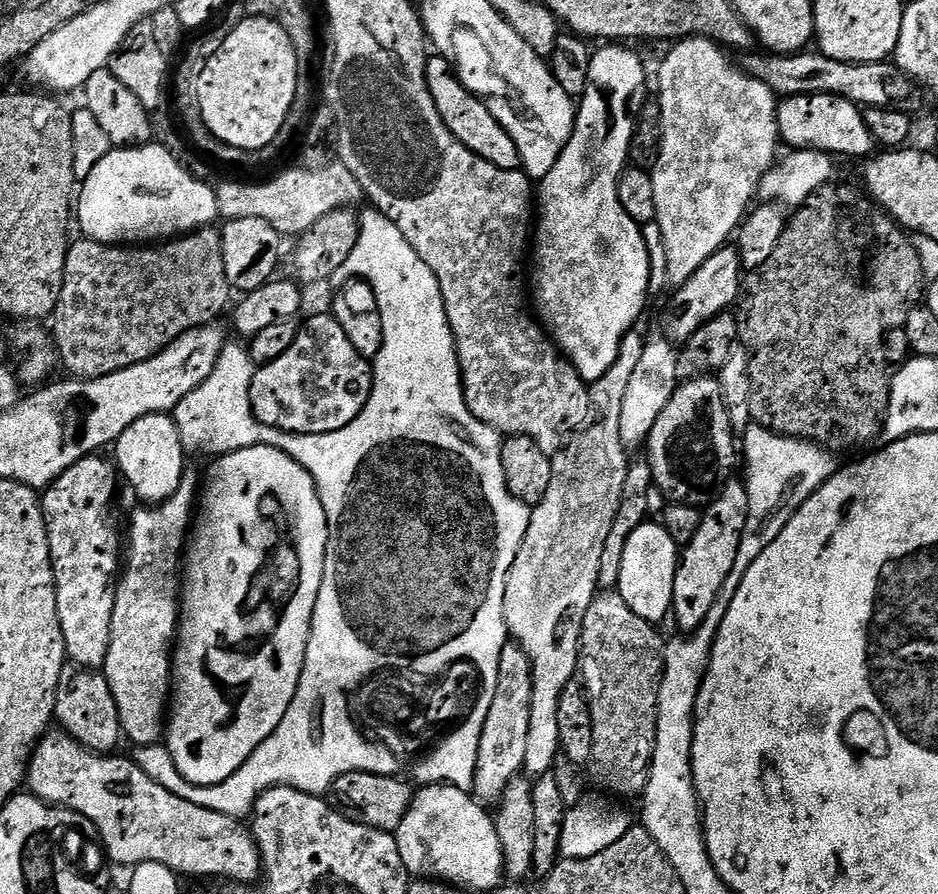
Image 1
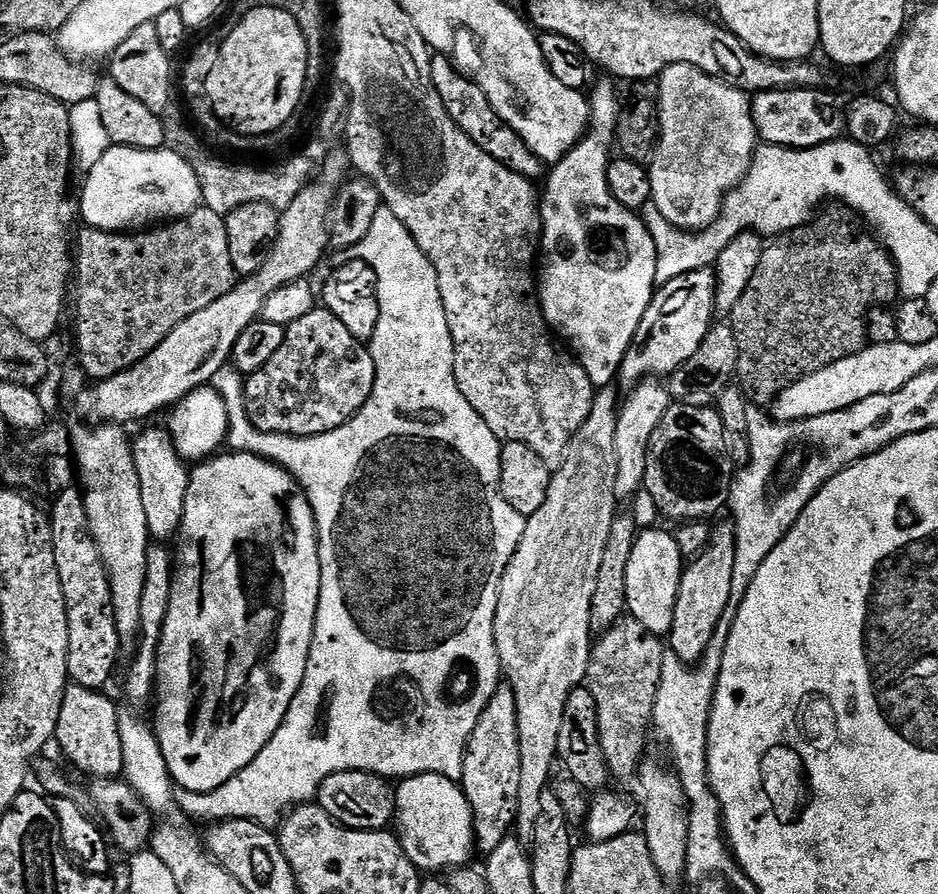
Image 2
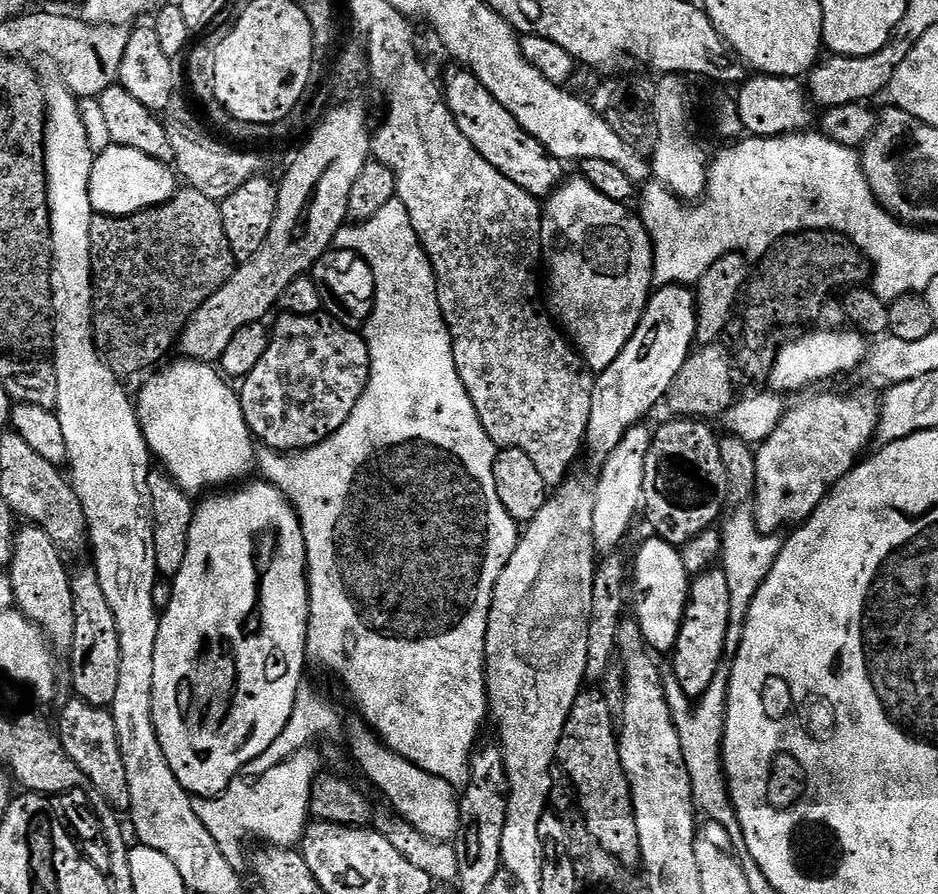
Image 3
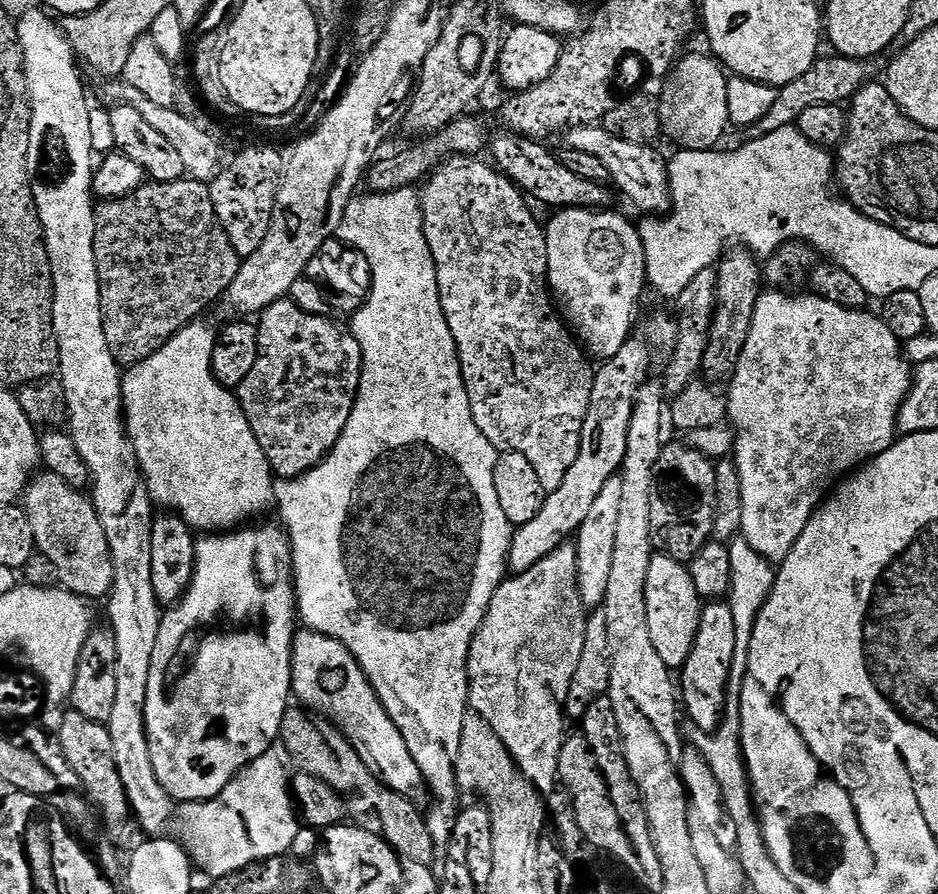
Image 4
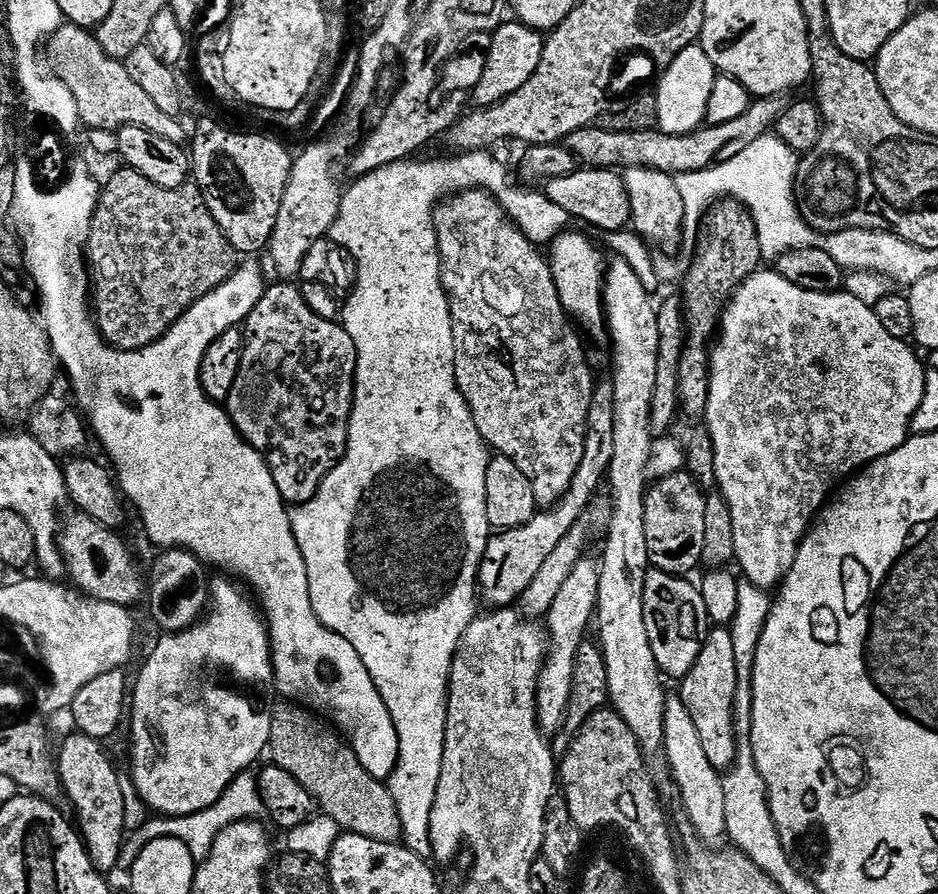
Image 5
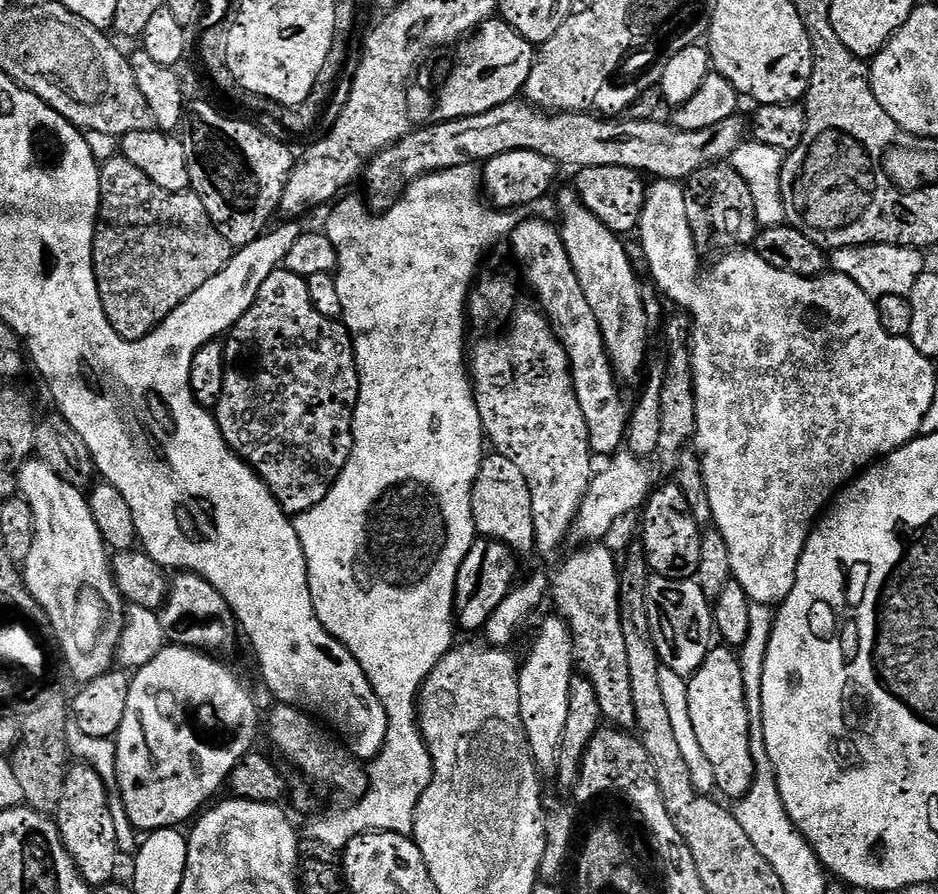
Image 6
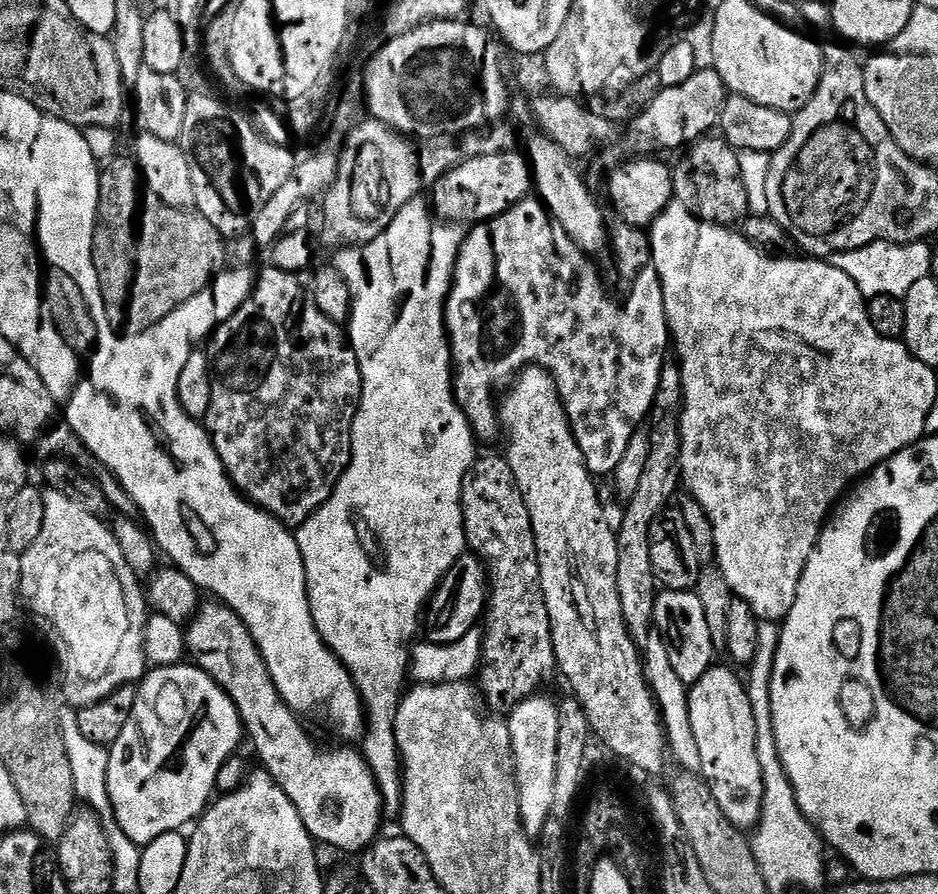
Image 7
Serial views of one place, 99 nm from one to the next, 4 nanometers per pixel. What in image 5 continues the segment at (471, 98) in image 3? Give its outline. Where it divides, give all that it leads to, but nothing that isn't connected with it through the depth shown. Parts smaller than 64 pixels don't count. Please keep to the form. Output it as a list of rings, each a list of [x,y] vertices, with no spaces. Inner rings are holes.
[[[577,167],[576,171],[566,174],[566,178],[554,178],[543,185],[542,191],[548,195],[550,202],[562,206],[566,214],[573,221],[581,220],[592,228],[601,228],[604,232],[620,232],[626,229],[632,222],[632,207],[630,206],[630,194],[626,190],[626,182],[619,171],[610,168]]]

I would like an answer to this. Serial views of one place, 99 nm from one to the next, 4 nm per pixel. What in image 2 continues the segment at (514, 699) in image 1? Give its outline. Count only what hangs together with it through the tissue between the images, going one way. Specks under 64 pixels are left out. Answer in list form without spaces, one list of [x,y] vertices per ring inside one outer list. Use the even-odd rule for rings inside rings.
[[[507,686],[497,688],[493,696],[487,697],[480,708],[482,715],[468,739],[462,762],[462,778],[458,781],[466,794],[466,802],[472,811],[472,834],[477,853],[493,852],[516,822],[518,798],[522,786],[522,762],[520,761],[520,743],[518,742],[518,702],[514,702],[514,690]]]

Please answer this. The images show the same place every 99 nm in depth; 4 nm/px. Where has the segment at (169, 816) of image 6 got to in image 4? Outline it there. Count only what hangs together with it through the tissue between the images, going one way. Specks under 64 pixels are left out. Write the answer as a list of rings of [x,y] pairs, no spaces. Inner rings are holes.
[[[252,526],[197,539],[192,581],[180,603],[163,613],[158,642],[154,642],[144,703],[144,734],[160,788],[176,802],[213,800],[237,772],[273,747],[284,712],[290,707],[292,637],[298,626],[292,546],[283,527],[248,527]]]

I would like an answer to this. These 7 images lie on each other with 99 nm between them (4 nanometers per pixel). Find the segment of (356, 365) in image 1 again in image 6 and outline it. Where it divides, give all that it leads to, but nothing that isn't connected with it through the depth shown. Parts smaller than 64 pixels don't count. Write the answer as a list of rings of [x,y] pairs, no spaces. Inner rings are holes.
[[[281,266],[270,274],[270,278],[266,278],[266,282],[262,282],[262,290],[258,290],[258,298],[250,306],[250,310],[246,310],[246,314],[242,314],[242,318],[237,324],[233,324],[227,333],[224,365],[226,374],[222,382],[222,398],[214,409],[216,425],[220,427],[222,438],[226,438],[228,447],[252,467],[252,471],[268,487],[270,494],[274,494],[274,498],[284,507],[285,512],[289,514],[309,512],[311,508],[318,506],[318,502],[322,502],[322,498],[326,498],[326,494],[342,474],[352,453],[352,419],[360,397],[360,375],[356,369],[356,352],[352,348],[352,338],[348,329],[343,323],[318,314],[318,310],[314,310],[314,302],[310,302],[307,279]]]

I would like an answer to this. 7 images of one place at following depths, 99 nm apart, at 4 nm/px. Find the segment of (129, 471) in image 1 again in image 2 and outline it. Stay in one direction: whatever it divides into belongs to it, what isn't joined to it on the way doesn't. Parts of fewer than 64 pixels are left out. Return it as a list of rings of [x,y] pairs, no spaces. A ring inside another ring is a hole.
[[[163,427],[148,428],[140,437],[135,437],[132,453],[134,467],[138,469],[138,482],[142,486],[142,506],[146,510],[149,537],[156,542],[171,541],[179,533],[182,514],[186,510],[189,465],[176,453]]]

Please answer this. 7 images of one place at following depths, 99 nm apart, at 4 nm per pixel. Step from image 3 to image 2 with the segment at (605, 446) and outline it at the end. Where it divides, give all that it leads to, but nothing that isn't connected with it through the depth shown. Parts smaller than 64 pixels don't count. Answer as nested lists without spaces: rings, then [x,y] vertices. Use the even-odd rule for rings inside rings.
[[[712,268],[682,274],[670,282],[659,285],[652,293],[652,301],[646,314],[642,314],[642,322],[634,334],[632,345],[626,350],[620,367],[618,384],[621,384],[624,390],[631,390],[649,378],[667,378],[677,372],[690,358],[694,358],[694,350],[698,350],[702,338],[706,338],[706,334],[712,329],[715,304],[716,274]]]

